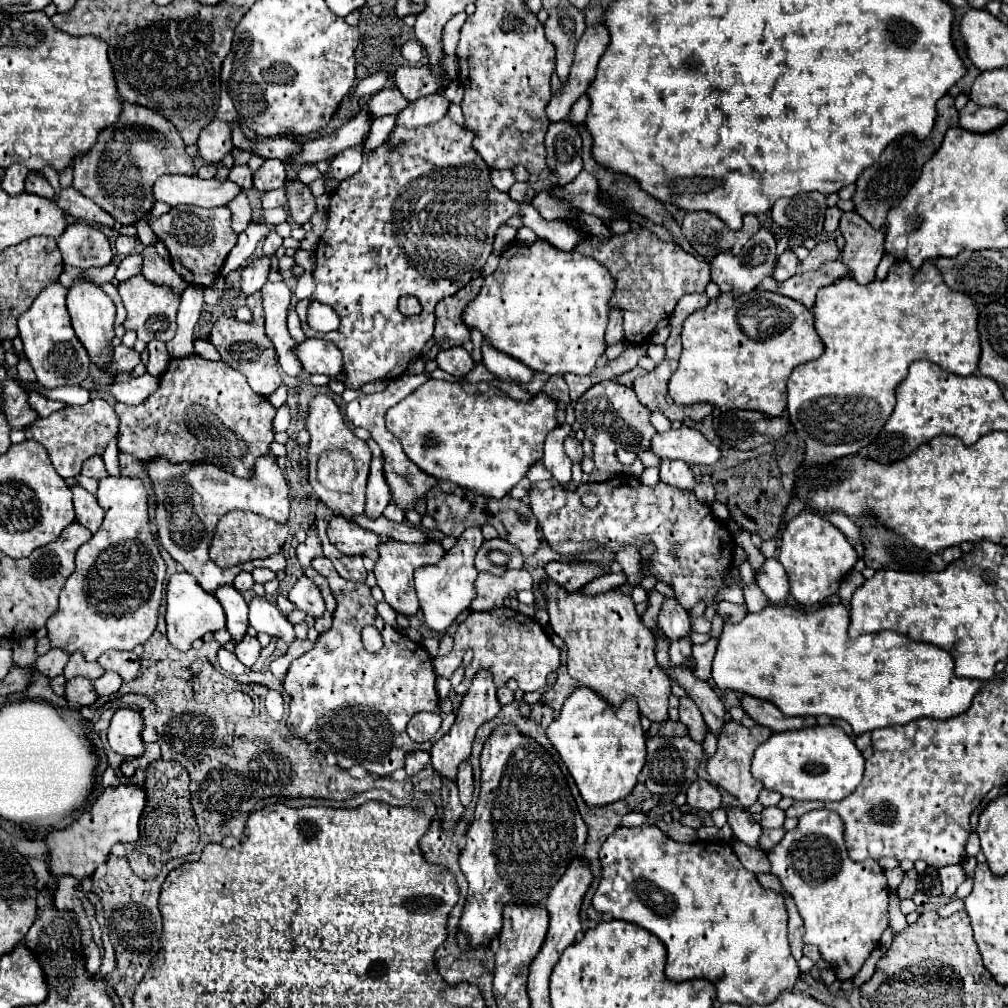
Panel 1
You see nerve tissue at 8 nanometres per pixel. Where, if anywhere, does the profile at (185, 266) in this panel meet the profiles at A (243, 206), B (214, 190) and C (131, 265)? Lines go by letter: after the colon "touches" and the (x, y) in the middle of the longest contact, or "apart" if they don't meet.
A: touches (231, 220)
B: touches (198, 205)
C: apart

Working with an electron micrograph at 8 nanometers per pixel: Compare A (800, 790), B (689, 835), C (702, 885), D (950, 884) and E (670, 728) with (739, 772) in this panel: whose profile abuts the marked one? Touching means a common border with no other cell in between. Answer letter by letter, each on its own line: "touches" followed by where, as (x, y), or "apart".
A: touches (751, 763)
B: apart
C: apart
D: apart
E: apart

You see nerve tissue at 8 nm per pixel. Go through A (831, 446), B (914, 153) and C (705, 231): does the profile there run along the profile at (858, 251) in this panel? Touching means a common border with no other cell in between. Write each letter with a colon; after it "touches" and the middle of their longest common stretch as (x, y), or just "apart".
A: touches (858, 282)
B: touches (877, 228)
C: apart

